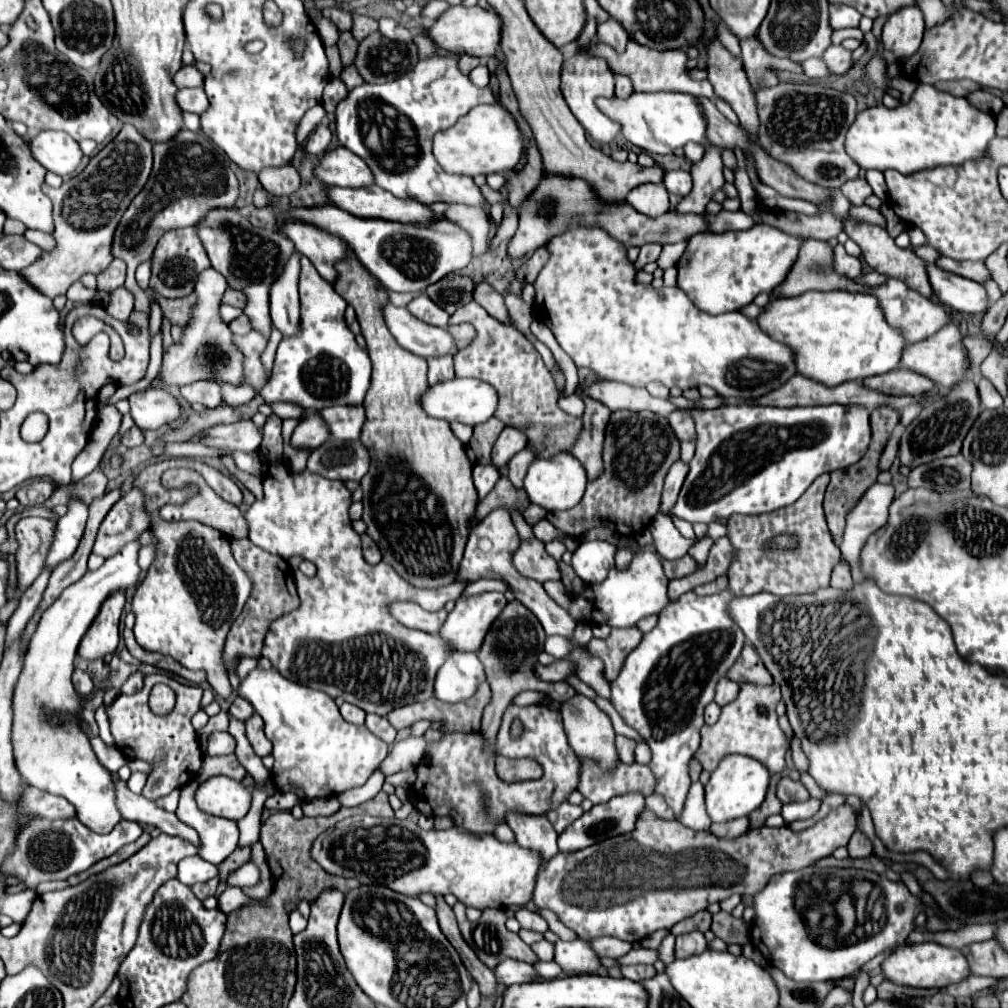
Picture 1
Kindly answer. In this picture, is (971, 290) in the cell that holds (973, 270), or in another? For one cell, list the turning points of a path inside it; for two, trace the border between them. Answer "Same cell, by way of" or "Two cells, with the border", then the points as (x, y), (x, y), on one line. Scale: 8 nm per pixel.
Two cells, with the border (936, 262), (941, 269), (983, 284)

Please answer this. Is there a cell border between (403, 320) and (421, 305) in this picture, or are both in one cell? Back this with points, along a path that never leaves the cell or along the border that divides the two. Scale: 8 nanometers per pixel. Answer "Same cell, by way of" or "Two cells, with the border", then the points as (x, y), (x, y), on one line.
Two cells, with the border (406, 307), (417, 319), (420, 319), (421, 321), (424, 321), (425, 323), (428, 323), (432, 326), (447, 329)

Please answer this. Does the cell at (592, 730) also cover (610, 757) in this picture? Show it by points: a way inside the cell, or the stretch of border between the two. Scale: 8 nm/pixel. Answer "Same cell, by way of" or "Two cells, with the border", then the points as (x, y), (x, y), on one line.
Same cell, by way of (598, 744)

